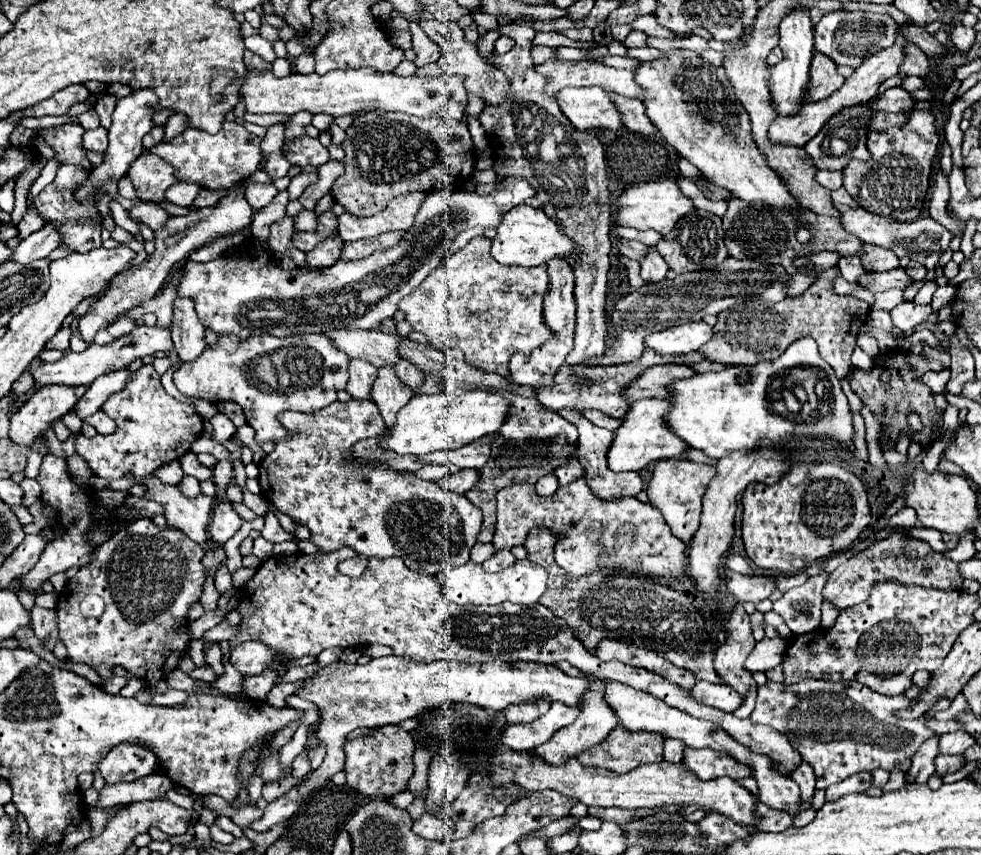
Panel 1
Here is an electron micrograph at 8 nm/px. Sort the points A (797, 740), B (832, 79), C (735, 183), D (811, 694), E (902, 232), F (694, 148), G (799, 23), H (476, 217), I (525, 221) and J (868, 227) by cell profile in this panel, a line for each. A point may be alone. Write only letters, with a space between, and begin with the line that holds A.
A D
B
C F
E J
G
H
I

